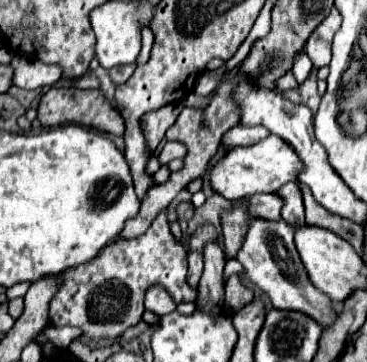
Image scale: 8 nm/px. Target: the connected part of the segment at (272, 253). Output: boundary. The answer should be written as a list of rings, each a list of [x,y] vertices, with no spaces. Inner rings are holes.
[[[248,218],[248,232],[246,238],[236,254],[236,260],[244,266],[244,276],[248,278],[248,282],[252,282],[256,288],[260,288],[264,294],[268,294],[268,298],[272,300],[272,304],[280,310],[300,310],[308,316],[312,316],[314,320],[318,320],[318,324],[328,326],[334,322],[336,312],[330,306],[330,298],[322,292],[318,292],[310,280],[308,274],[300,262],[300,256],[296,252],[294,246],[294,228],[288,222],[270,222],[266,218]]]

